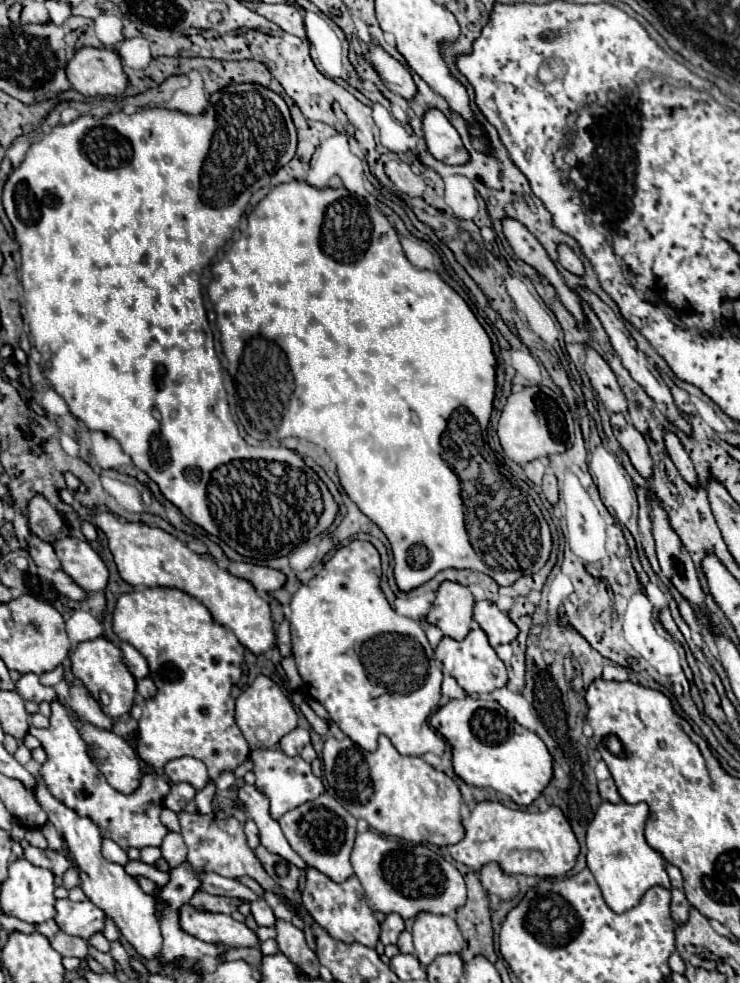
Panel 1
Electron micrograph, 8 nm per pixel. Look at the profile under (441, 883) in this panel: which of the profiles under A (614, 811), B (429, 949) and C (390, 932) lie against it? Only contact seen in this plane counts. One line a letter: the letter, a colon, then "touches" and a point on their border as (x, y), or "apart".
A: apart
B: touches (433, 913)
C: touches (397, 915)

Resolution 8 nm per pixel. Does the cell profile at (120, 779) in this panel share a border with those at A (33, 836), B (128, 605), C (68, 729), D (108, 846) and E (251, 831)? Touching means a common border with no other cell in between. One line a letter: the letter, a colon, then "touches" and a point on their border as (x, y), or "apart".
A: apart
B: touches (137, 754)
C: touches (99, 769)
D: apart
E: apart

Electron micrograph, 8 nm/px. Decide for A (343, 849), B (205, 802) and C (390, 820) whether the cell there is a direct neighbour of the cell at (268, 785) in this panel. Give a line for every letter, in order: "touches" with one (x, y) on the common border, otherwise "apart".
A: touches (300, 805)
B: apart
C: touches (325, 785)

